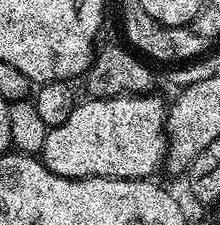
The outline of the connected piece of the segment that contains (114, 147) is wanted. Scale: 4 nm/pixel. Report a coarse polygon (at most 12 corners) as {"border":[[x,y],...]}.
{"border":[[80,100],[47,130],[59,177],[151,179],[168,102]]}

